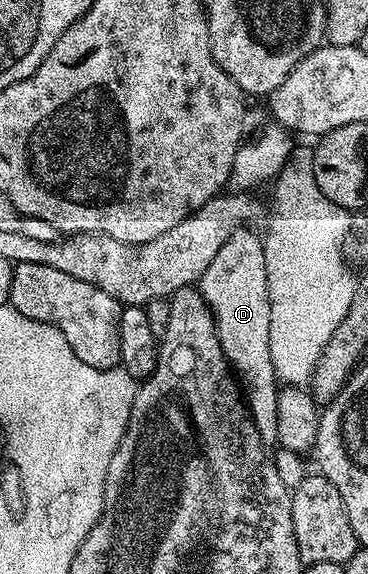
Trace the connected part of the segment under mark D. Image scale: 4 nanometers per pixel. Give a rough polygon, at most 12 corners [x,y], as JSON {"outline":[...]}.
{"outline":[[234,231],[197,290],[264,444],[281,384],[269,357],[262,238]]}

